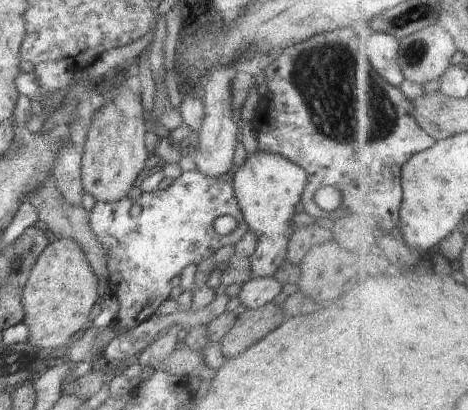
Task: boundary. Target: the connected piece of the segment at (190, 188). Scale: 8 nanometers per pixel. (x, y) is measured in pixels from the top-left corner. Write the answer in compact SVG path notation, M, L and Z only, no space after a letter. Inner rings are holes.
M197 169L184 170L165 189L143 192L138 198L97 202L89 211L91 229L108 257L107 291L117 298L119 304L113 321L117 334L132 330L155 314L157 307L169 297L171 279L185 267L198 266L225 245L236 246L251 231L236 202L232 175L231 171L210 176ZM135 203L141 207L141 213L131 217L129 209ZM223 215L231 215L237 221L237 229L230 234L218 234L213 228L213 221Z

